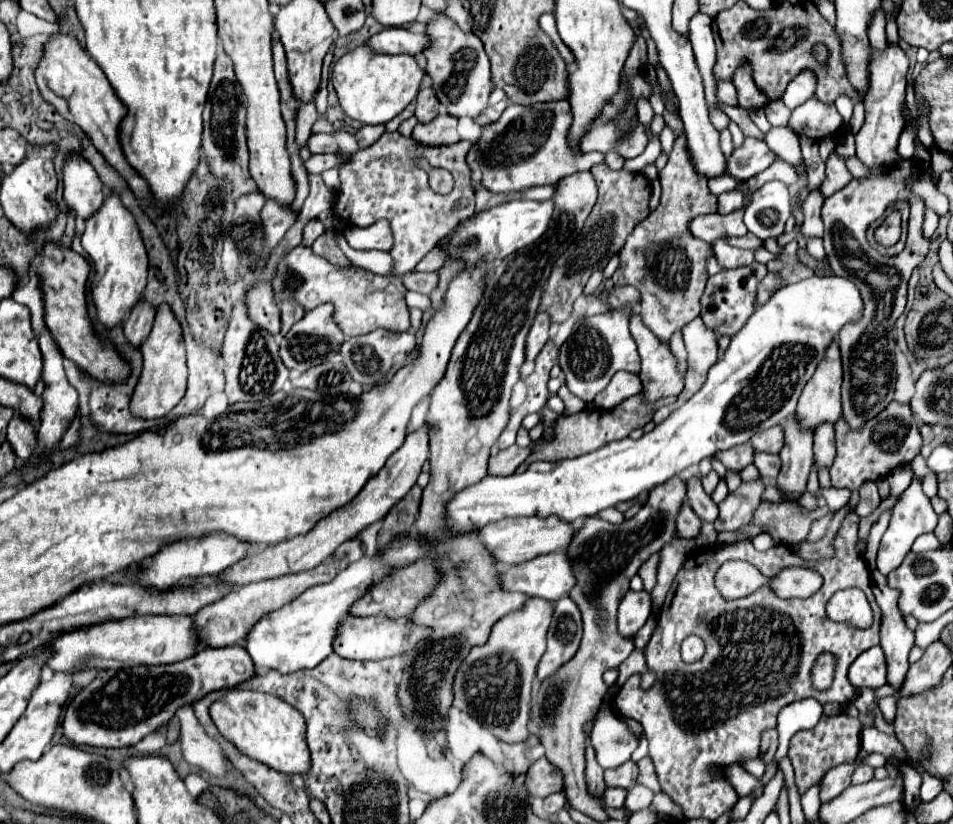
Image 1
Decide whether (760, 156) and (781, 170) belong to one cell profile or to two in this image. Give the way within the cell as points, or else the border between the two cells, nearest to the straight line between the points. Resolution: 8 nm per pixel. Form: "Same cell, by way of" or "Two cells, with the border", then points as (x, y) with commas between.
Two cells, with the border (745, 183), (755, 174), (759, 174), (765, 168), (770, 167), (776, 157)

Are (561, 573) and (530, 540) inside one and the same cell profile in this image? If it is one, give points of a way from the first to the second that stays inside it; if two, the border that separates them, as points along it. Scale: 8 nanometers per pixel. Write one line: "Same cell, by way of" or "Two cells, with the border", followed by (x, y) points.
Two cells, with the border (505, 568), (517, 564), (522, 564), (524, 561), (532, 560), (537, 556), (544, 556), (545, 554), (555, 553), (558, 551), (566, 551)

